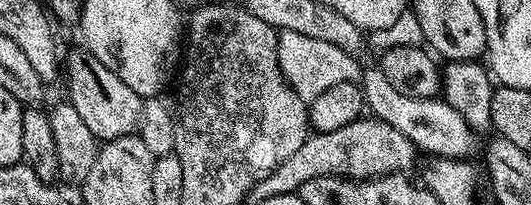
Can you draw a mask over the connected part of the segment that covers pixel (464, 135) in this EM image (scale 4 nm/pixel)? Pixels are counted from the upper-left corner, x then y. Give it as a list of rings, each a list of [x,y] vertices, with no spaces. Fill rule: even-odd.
[[[372,67],[369,73],[367,70],[363,74],[362,88],[367,112],[375,120],[384,121],[390,127],[394,127],[394,131],[402,131],[402,135],[406,135],[406,139],[410,139],[421,154],[433,153],[431,156],[436,159],[445,157],[468,159],[473,156],[476,137],[472,134],[467,119],[452,106],[455,104],[436,97],[413,99],[402,95],[402,91],[397,91],[388,82],[386,75],[382,75],[379,67]]]

